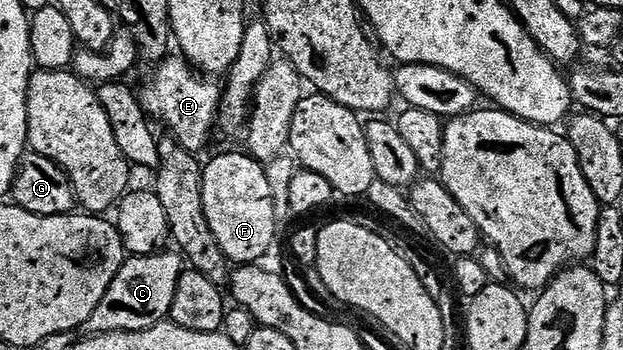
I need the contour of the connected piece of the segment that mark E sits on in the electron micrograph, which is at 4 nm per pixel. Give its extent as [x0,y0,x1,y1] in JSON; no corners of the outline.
[140,55,223,154]

